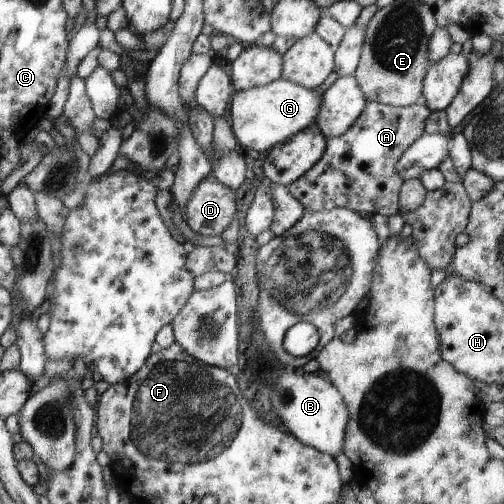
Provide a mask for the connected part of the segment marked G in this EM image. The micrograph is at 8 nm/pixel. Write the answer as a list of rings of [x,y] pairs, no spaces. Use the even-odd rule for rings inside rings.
[[[282,78],[244,91],[236,91],[232,96],[228,116],[232,122],[233,135],[238,139],[242,150],[269,151],[275,144],[284,142],[296,132],[315,125],[322,96],[323,94],[318,94],[313,89]]]

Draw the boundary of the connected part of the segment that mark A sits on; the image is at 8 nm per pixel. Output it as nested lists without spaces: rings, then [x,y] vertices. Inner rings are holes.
[[[367,102],[366,108],[360,112],[358,120],[340,136],[327,139],[324,154],[308,172],[286,185],[288,192],[308,212],[326,211],[336,207],[349,208],[357,213],[383,214],[394,216],[399,212],[399,194],[402,176],[396,172],[396,162],[417,138],[425,133],[426,119],[430,116],[430,109],[425,105],[414,104],[407,107],[395,107],[382,103]]]

